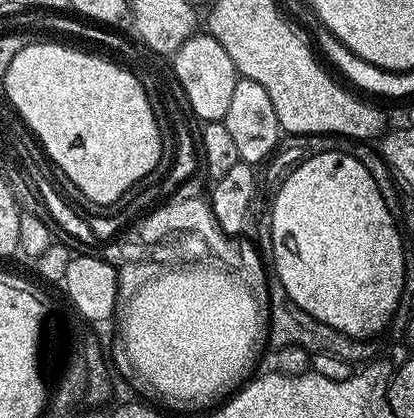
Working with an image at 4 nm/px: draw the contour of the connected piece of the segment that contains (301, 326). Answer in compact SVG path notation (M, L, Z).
M275 271L268 273L267 290L269 291L268 343L272 347L274 344L277 348L302 348L306 354L331 354L331 358L343 358L350 366L360 365L374 355L372 343L343 334L335 330L335 326L327 326L327 322L319 322L319 318L311 318L307 310L295 306L287 290L283 290L283 282L279 282L279 274Z

